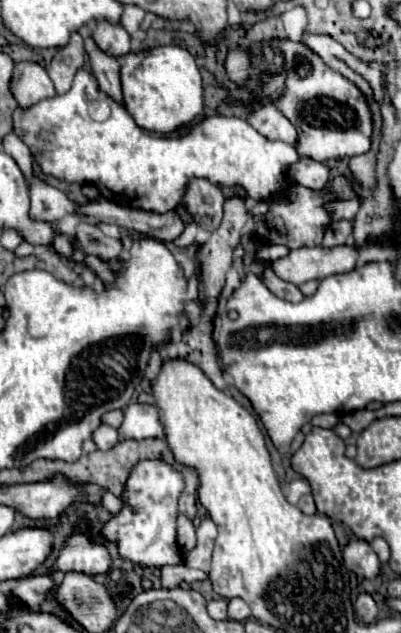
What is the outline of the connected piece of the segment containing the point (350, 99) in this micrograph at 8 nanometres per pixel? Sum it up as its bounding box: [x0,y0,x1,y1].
[272,40,372,160]

